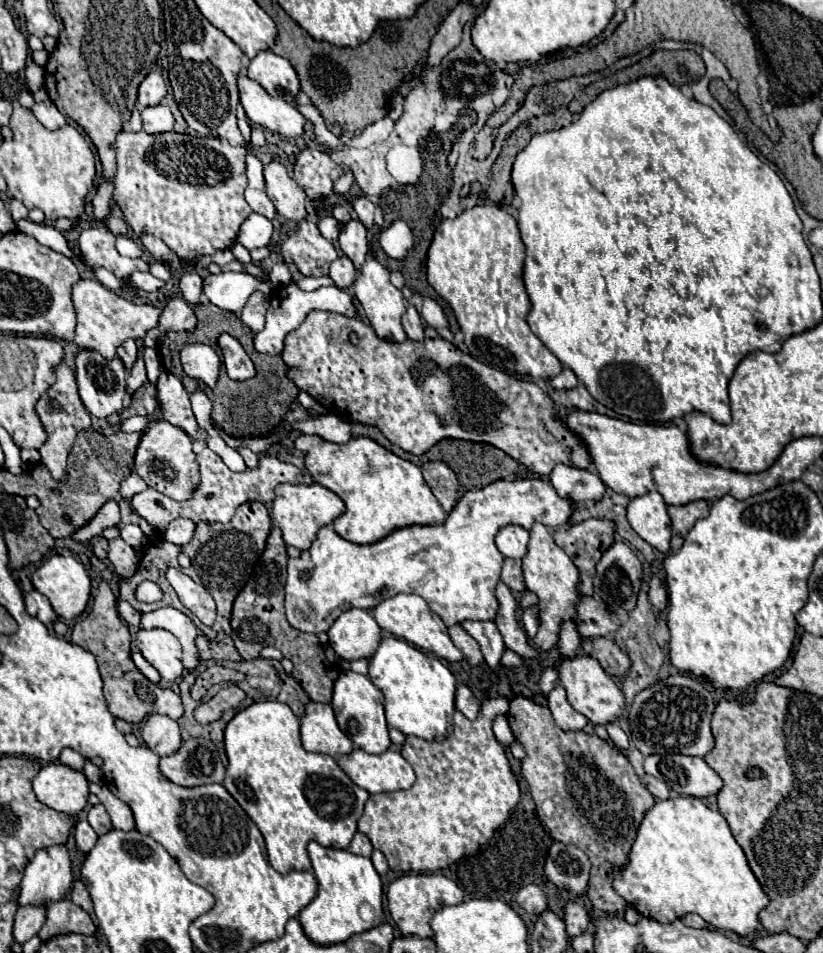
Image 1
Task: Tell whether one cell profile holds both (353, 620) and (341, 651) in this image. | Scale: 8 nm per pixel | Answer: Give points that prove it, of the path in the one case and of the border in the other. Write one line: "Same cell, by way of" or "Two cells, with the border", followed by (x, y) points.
Same cell, by way of (351, 637)

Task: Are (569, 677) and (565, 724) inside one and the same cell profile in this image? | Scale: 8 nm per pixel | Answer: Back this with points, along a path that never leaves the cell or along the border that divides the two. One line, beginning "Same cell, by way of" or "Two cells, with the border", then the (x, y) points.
Two cells, with the border (559, 684), (562, 684), (562, 687), (564, 687), (570, 705), (578, 713), (584, 715), (589, 722)

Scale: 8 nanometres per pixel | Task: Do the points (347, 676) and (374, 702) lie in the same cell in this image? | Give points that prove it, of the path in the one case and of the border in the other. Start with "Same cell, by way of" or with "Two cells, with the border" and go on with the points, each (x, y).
Same cell, by way of (355, 697)

